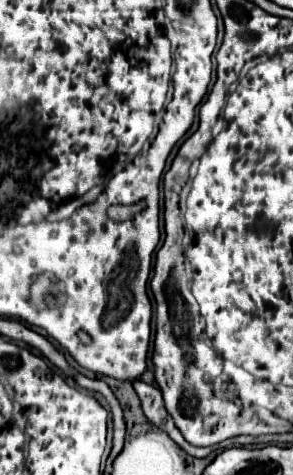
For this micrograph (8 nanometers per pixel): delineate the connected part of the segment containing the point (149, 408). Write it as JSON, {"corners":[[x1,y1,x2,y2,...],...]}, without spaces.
{"corners":[[137,380,133,382,133,388,135,392,139,394,141,398,141,404,143,404,143,412,145,416,149,418,151,424,155,424,157,428,161,428,163,432,169,434,169,438,173,442,177,442,187,454,195,456,195,458,205,458,209,456,211,452,217,452,217,450,223,450,223,448,231,448,231,446,245,446,245,444,253,444,255,438,231,438,231,440,225,440,223,444,217,444,217,446,211,446,211,448,197,448,197,446,191,446,183,434,177,430,177,426,173,424,173,418,169,416,169,412,165,410,165,404,163,404,163,396,157,388]]}

